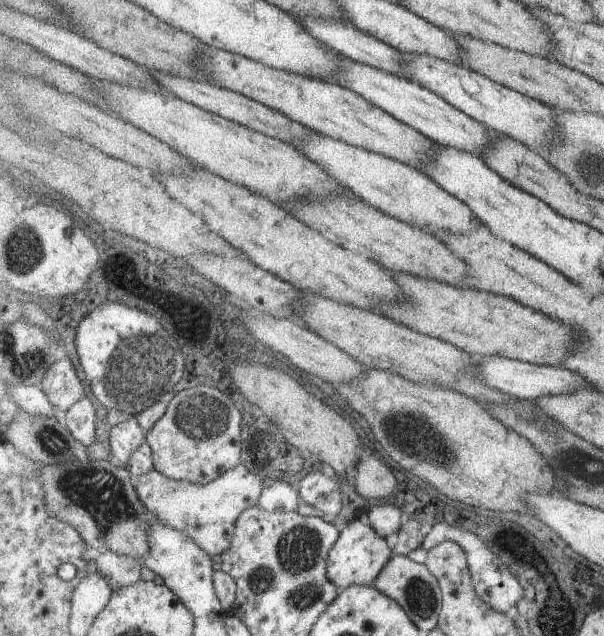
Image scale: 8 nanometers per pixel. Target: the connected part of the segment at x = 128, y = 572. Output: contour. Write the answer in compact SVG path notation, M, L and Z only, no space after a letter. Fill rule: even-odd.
M116 552L95 555L96 569L110 580L112 590L120 590L140 580L143 563L129 556Z

